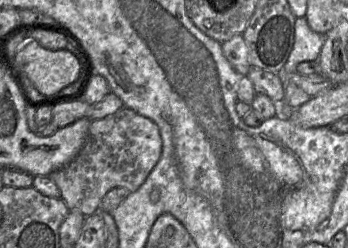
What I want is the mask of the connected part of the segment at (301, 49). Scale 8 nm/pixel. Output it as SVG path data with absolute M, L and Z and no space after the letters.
M305 16L296 18L294 44L283 67L283 73L293 74L299 63L318 59L325 39L326 35L310 28Z

